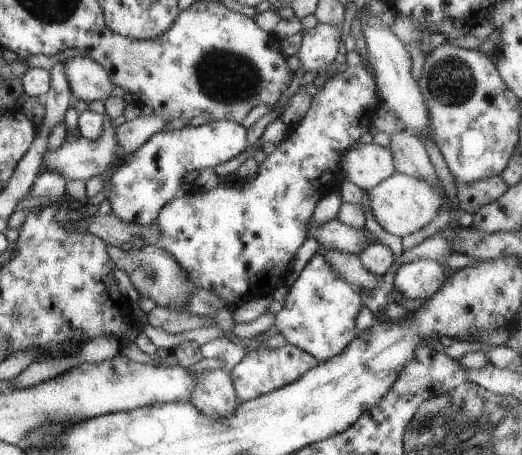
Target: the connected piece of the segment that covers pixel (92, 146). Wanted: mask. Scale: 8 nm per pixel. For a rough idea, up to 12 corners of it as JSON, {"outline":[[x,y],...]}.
{"outline":[[110,117],[96,139],[78,137],[43,155],[46,170],[86,181],[114,168]]}

